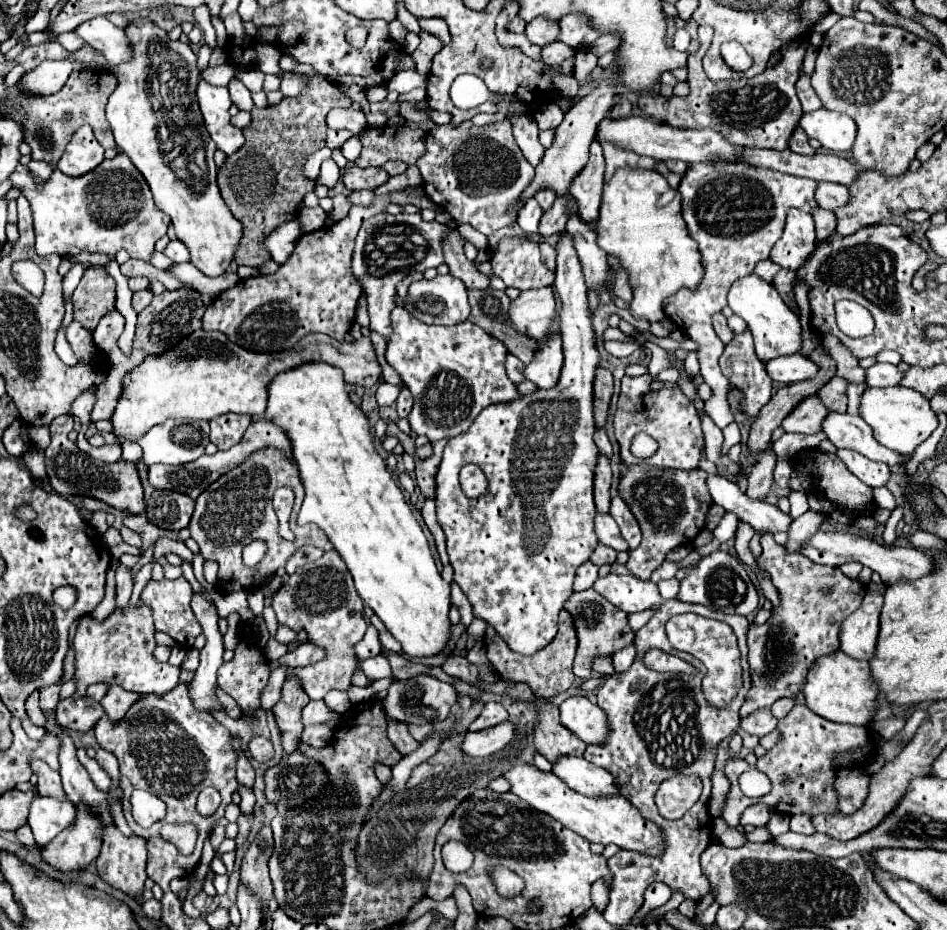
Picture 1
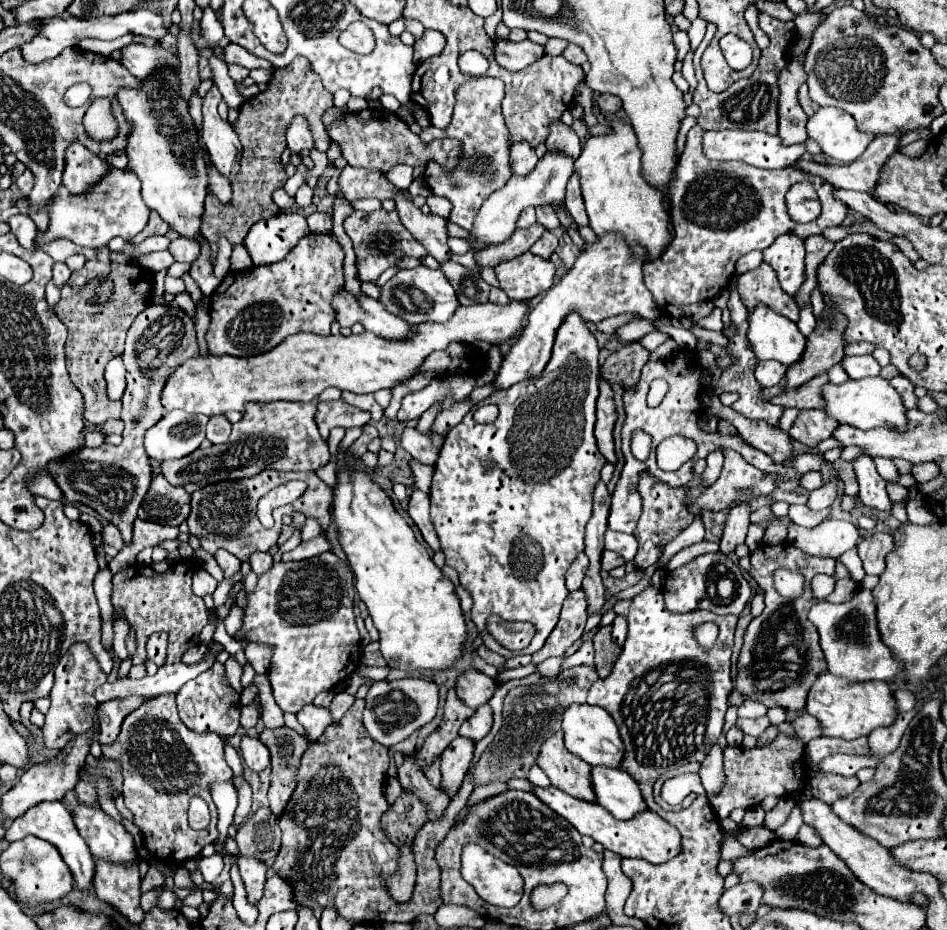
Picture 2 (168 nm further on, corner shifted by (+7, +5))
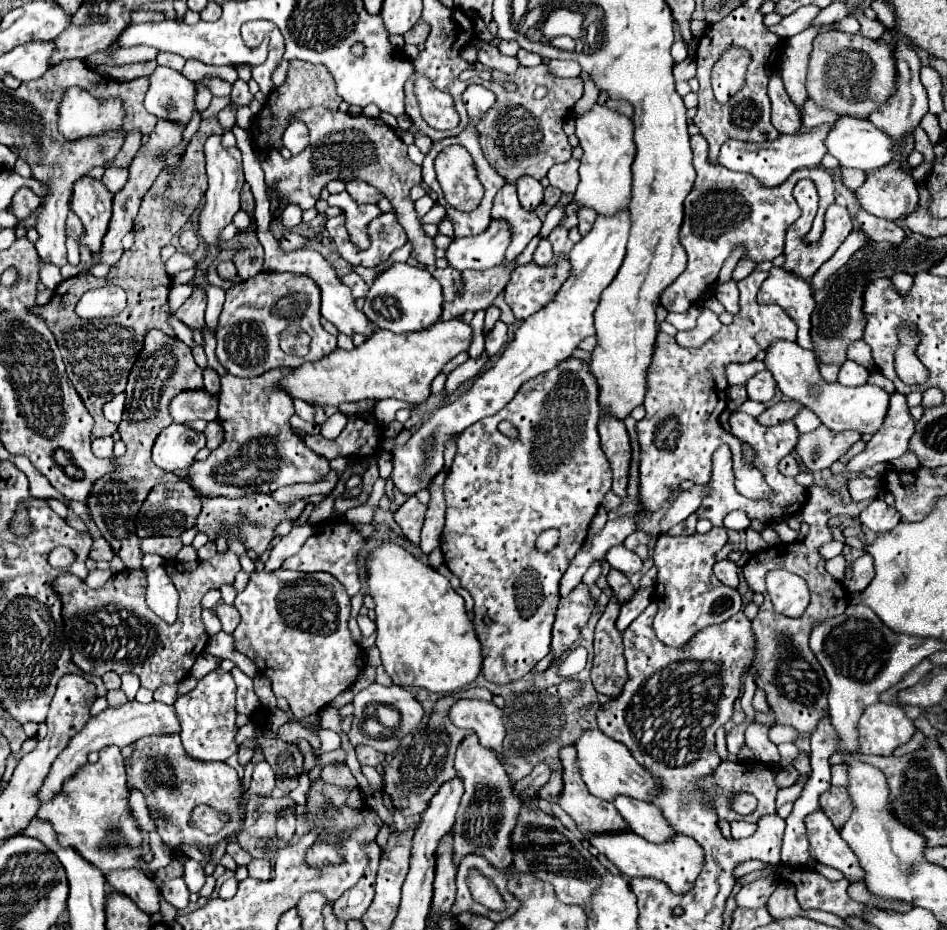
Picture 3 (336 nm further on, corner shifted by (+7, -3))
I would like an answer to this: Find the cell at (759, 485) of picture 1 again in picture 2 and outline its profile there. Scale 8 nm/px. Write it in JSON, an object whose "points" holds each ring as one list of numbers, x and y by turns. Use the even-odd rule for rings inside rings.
{"points":[[737,502,733,508,729,508,725,528,723,528,723,536,721,536,721,542,719,542,723,554,733,552,735,546,745,540,747,528,751,524,749,516,751,516,749,502]]}

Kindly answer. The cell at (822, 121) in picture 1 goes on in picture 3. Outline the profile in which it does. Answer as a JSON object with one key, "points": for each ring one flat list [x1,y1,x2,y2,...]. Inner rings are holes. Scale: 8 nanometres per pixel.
{"points":[[841,116,835,124,835,128,831,128,831,134,827,134,827,150,829,154,833,154,839,162,841,162,841,168,859,168,859,170,877,170,881,166,887,166,891,160,893,160,893,140,891,136,887,136,883,130,879,130,873,122,869,120,855,120,855,118,849,118,849,116]]}

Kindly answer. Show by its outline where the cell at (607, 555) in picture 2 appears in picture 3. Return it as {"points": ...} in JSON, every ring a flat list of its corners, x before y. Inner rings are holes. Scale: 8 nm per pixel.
{"points":[[611,568,609,576,607,576,607,582,609,582,609,586,613,588,613,594,615,594,615,598,617,598,617,604,625,604,625,602,629,602,629,600,633,598,635,588,633,588,631,582,627,580,627,576,623,576,623,572]]}

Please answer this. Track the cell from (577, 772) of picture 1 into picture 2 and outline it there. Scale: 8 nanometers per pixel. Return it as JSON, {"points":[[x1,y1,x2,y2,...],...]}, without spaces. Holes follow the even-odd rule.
{"points":[[593,766,591,784,597,802,619,820,629,820,631,816,635,816,635,812,647,808,635,780,619,768]]}

